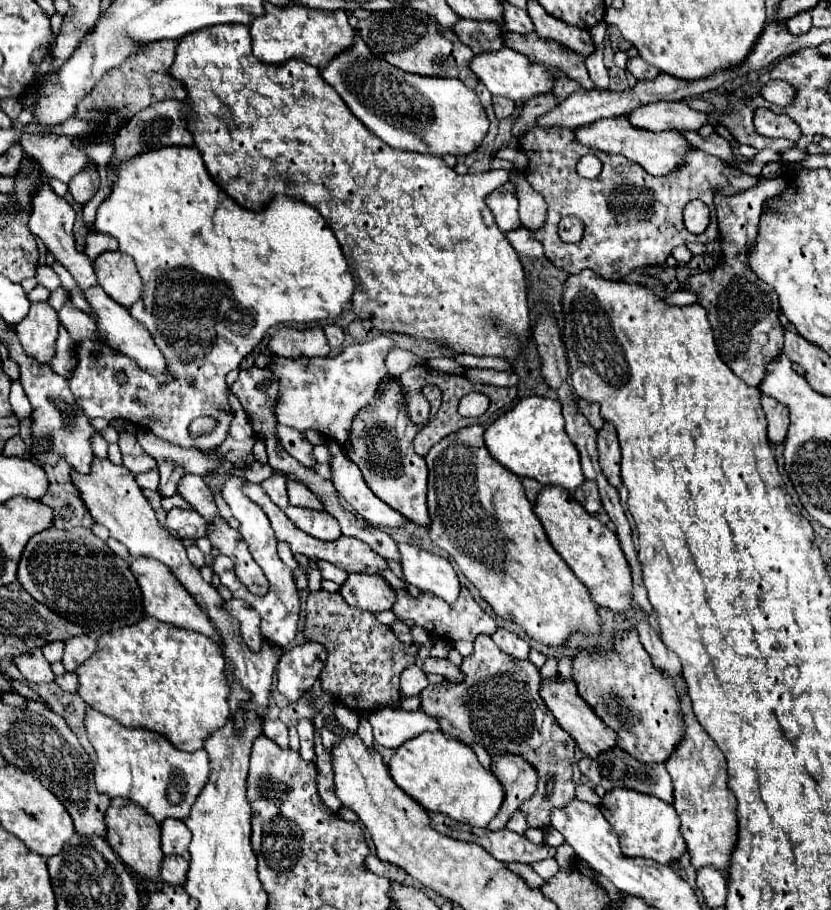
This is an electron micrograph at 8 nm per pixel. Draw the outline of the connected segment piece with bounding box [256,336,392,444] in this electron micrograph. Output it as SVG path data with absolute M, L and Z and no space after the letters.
M376 336L362 344L350 344L340 354L328 358L280 358L264 356L256 358L256 368L268 368L280 382L276 420L278 424L292 426L300 432L312 428L318 434L324 434L328 440L344 444L352 418L362 410L374 396L380 380L388 376L384 366L386 352L392 342L384 342L384 336Z

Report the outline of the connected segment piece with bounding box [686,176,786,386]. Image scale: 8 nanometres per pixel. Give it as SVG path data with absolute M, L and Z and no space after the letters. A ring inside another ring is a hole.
M776 176L772 180L760 180L756 190L746 190L736 196L716 194L718 228L722 234L722 258L724 266L718 266L718 274L696 274L690 278L686 290L698 294L700 306L706 308L708 320L714 328L714 342L720 358L742 378L748 386L760 386L766 364L774 360L784 346L784 332L778 320L778 296L772 286L762 282L748 264L748 252L754 248L758 236L758 218L762 204L768 196L778 196L786 188L786 178Z

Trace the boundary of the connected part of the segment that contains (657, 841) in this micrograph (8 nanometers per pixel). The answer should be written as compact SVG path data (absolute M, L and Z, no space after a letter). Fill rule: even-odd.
M614 788L604 794L600 810L604 818L610 822L610 826L616 830L620 838L620 848L626 856L652 858L660 864L670 864L672 860L682 858L686 850L686 842L680 834L678 814L672 804L666 804L660 798L648 794L638 794L634 790Z

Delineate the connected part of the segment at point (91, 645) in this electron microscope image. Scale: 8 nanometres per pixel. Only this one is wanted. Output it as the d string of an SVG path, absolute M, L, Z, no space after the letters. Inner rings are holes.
M86 634L68 638L64 644L66 644L66 648L64 648L62 662L68 672L74 672L86 658L90 658L96 652L96 642Z

